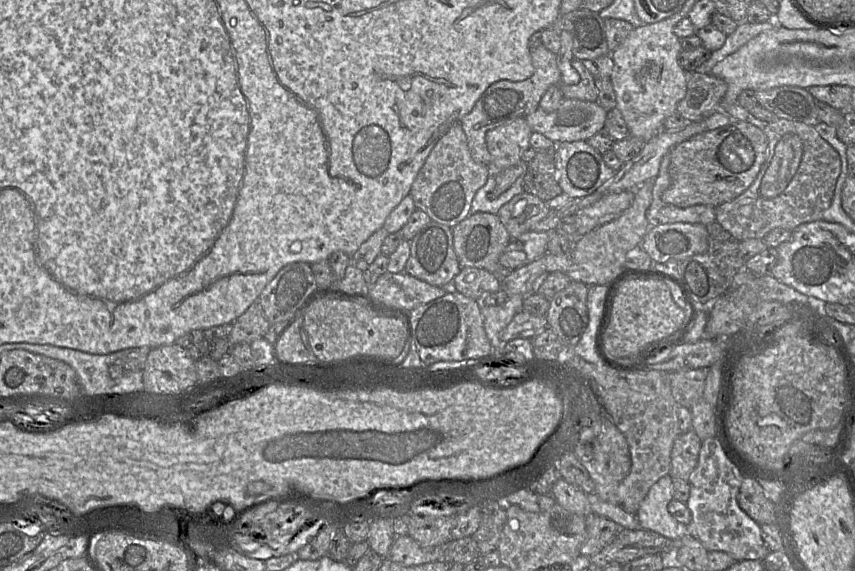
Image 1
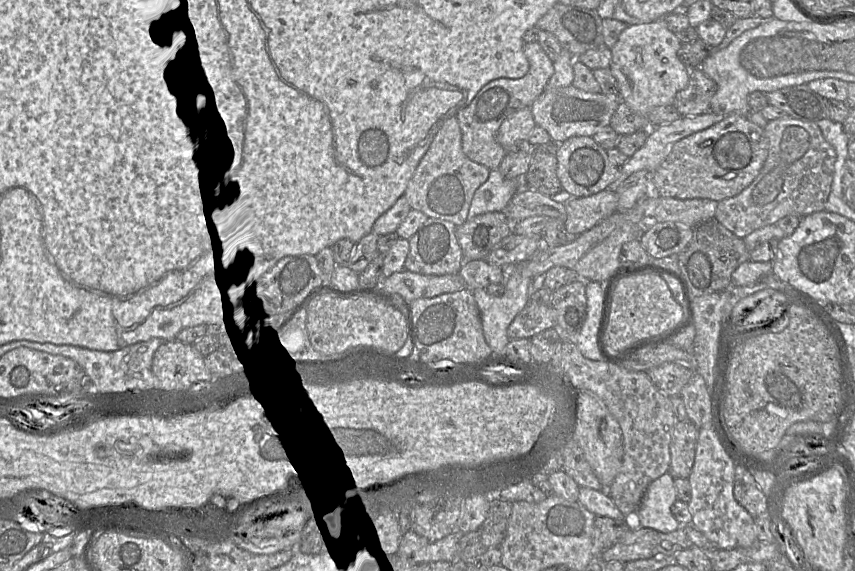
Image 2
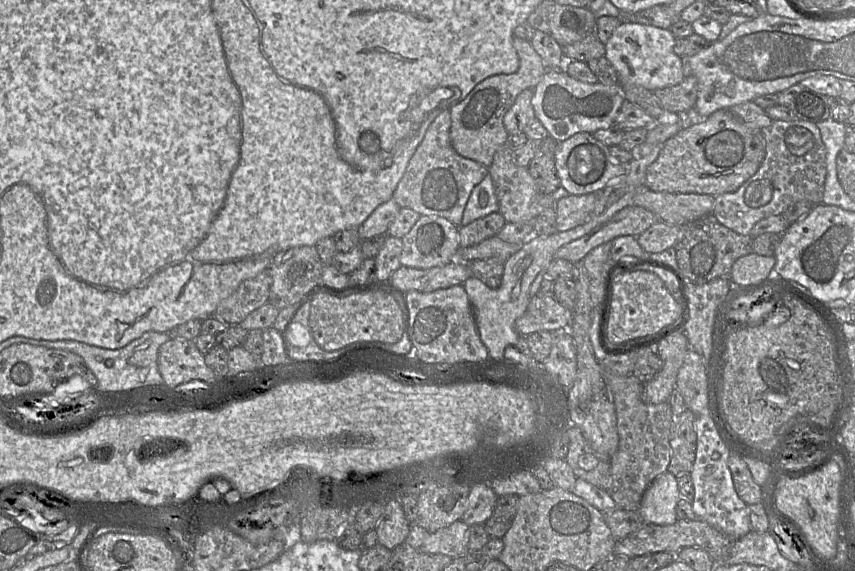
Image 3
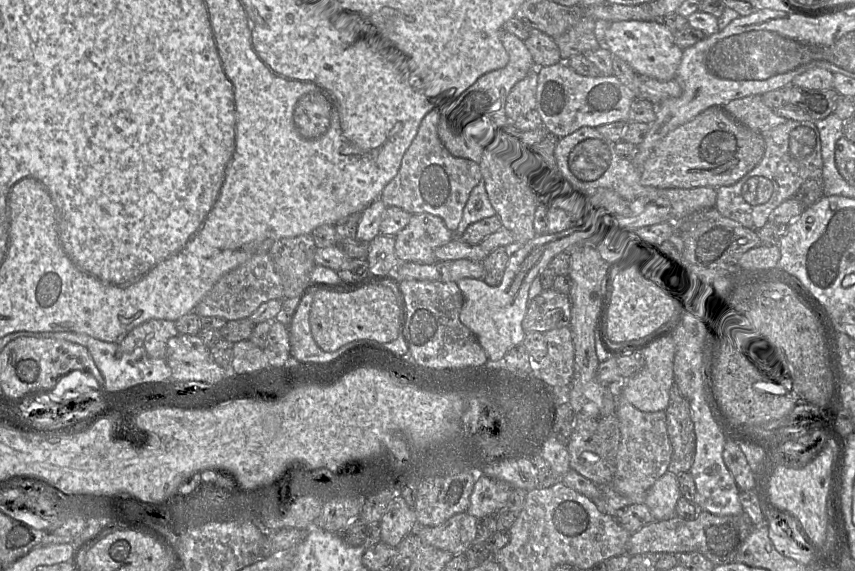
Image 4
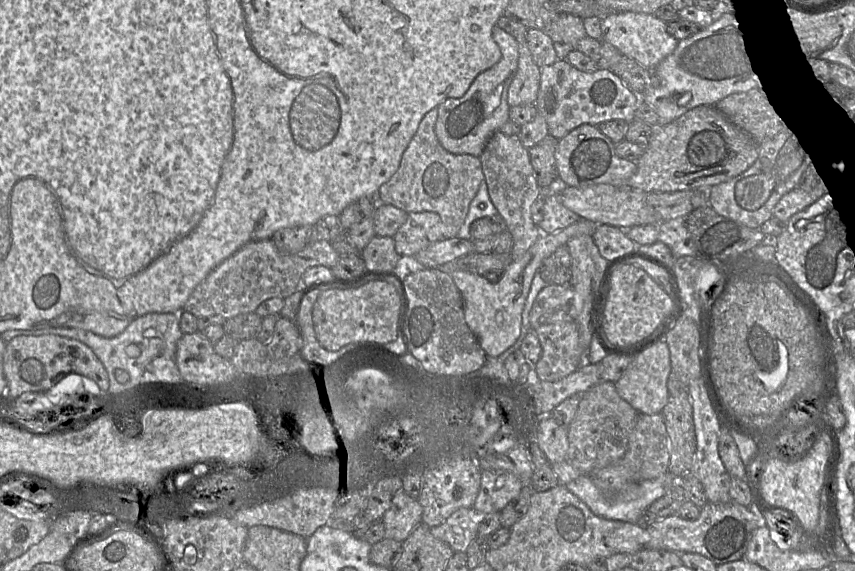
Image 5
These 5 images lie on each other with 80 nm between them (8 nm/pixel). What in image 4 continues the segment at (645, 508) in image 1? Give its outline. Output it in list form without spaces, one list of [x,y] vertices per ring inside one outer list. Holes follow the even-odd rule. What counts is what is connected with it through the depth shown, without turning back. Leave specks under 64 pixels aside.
[[[667,471],[647,490],[644,504],[655,521],[669,520],[676,516],[676,504],[681,496],[678,477]]]

